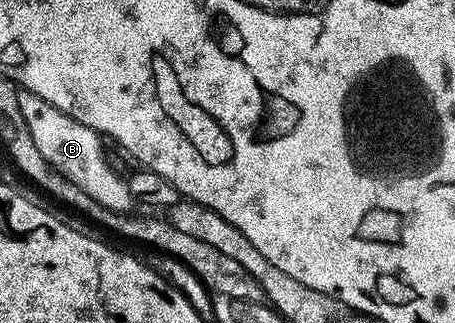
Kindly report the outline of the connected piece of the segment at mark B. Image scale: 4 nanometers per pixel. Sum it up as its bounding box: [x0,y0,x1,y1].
[19,89,133,211]

